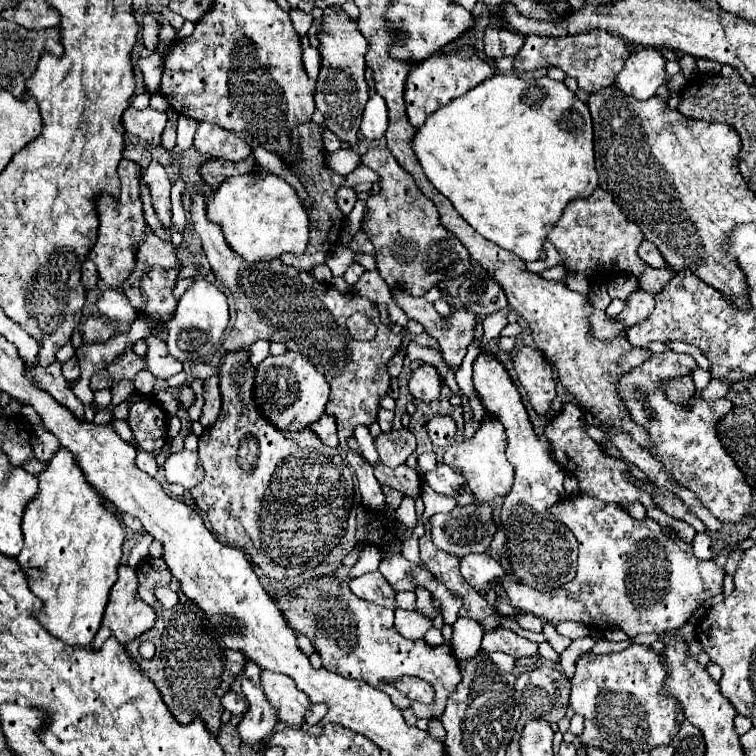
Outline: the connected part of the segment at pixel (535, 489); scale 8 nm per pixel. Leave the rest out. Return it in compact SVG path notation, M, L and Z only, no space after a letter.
M480 349L478 357L474 359L474 387L478 395L482 397L484 407L494 413L506 427L508 435L508 461L516 469L516 479L512 485L512 491L506 495L500 523L506 527L506 547L510 553L510 563L514 569L514 575L542 591L552 591L556 587L562 587L564 583L572 581L576 575L576 557L578 557L578 541L566 529L560 525L550 513L548 507L560 501L564 495L564 469L556 465L556 459L552 457L550 445L540 441L534 433L534 427L528 419L528 411L522 403L520 391L512 383L506 367L488 351Z

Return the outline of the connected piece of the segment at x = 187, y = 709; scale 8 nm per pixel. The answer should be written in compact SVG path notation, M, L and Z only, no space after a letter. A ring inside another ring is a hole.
M144 559L138 565L138 595L140 597L154 597L154 589L158 585L166 585L172 591L178 593L180 603L174 609L162 609L156 607L156 623L150 629L150 633L140 635L130 643L126 649L128 655L136 661L140 671L146 673L158 687L168 711L176 721L182 725L192 723L194 719L202 719L212 735L220 733L220 715L224 711L220 699L230 689L232 681L238 677L238 673L244 669L244 655L230 651L214 633L208 629L208 621L200 609L184 593L180 591L180 583L170 577L170 571L162 559ZM142 641L152 641L156 645L156 655L152 661L144 661L138 655L138 647Z

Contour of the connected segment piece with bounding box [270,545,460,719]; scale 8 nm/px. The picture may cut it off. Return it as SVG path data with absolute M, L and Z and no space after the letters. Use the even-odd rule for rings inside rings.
M364 545L358 553L358 561L350 569L346 581L338 581L336 575L324 575L314 577L302 583L294 583L292 587L284 587L276 593L270 593L274 597L276 605L280 605L280 613L284 613L284 619L288 621L288 627L296 635L306 635L314 651L322 657L322 667L342 675L342 677L356 677L360 681L366 681L380 691L388 693L392 703L402 709L412 709L416 719L436 719L444 713L446 699L456 691L456 685L460 683L460 669L458 659L452 653L452 647L448 643L444 645L428 645L424 639L420 641L408 641L394 629L394 611L386 607L372 605L360 597L356 597L348 589L348 581L354 577L360 577L366 571L376 571L382 561L380 549L376 545ZM404 675L414 675L420 679L426 679L434 687L434 701L430 705L418 703L408 699L404 693L394 689L394 681L398 681Z

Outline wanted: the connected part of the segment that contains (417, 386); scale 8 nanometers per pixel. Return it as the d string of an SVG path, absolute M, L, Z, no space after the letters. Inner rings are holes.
M422 365L418 367L410 379L408 379L408 393L416 401L434 401L440 395L440 381L438 381L438 371L432 365Z

